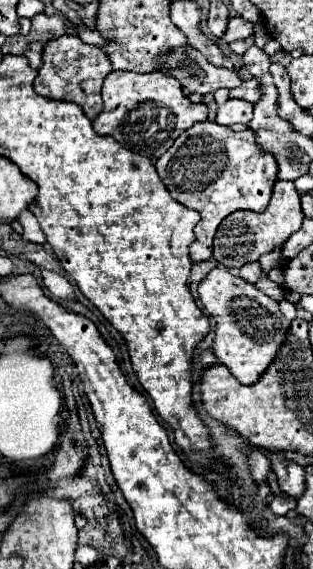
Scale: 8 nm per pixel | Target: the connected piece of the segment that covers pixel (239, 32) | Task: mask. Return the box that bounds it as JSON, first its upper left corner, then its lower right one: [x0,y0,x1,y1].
[222,17,254,43]

